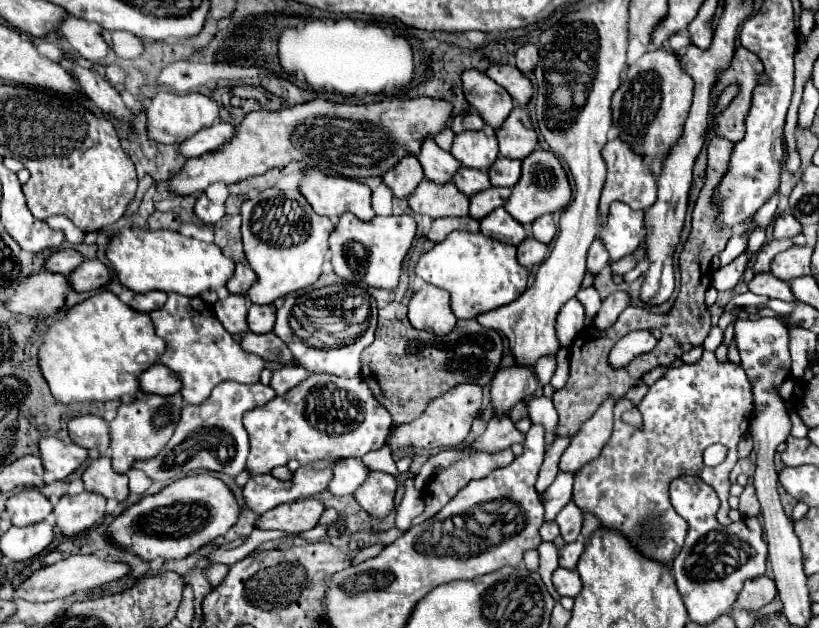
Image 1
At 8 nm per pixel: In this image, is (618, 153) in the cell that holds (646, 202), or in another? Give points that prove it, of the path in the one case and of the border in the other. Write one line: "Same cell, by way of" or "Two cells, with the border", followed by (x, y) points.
Same cell, by way of (647, 184)

